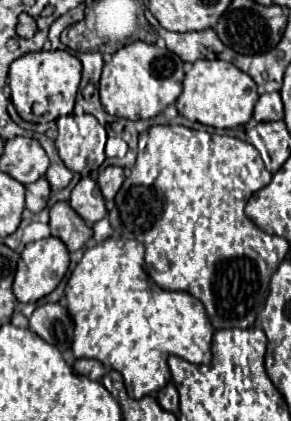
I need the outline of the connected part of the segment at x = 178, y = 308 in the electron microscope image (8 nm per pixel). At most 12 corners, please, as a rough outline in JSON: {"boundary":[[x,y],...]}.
{"boundary":[[139,241],[85,249],[65,285],[75,357],[141,399],[167,357],[207,365],[203,303],[157,287]]}

